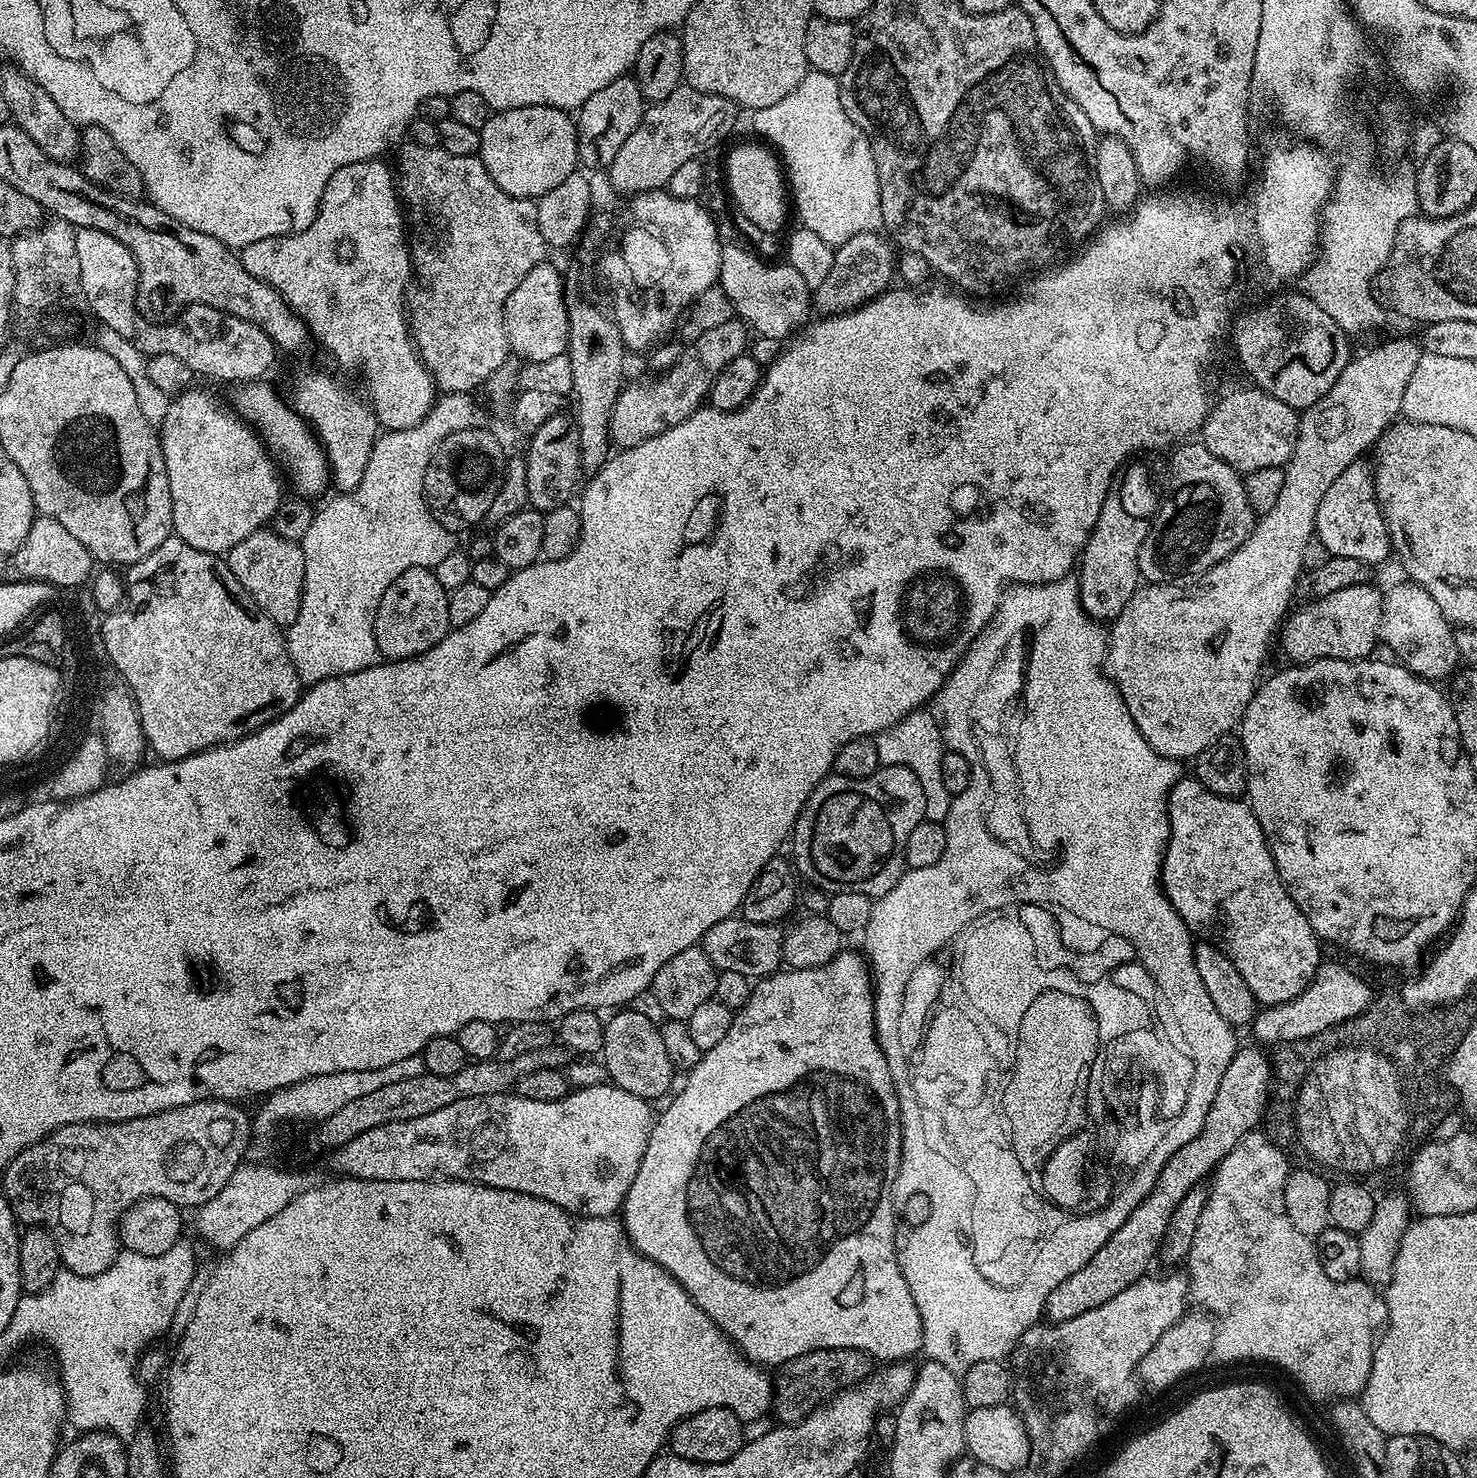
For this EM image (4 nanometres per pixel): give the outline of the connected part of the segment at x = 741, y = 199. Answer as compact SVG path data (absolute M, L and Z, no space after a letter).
M763 143L760 144L740 144L729 154L728 192L743 219L754 222L754 226L759 226L761 230L779 233L788 208L790 212L790 200L786 195L786 176L777 153L769 150Z

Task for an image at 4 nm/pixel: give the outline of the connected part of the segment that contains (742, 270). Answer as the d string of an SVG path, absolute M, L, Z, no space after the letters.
M728 243L721 247L718 286L726 294L733 313L753 333L781 342L787 341L797 329L809 323L808 311L811 313L814 305L808 283L787 262L769 262L757 256L755 251L744 248Z

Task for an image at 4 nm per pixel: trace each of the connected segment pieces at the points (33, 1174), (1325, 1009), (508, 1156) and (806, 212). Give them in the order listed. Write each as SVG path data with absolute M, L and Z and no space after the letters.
M196 1100L181 1108L113 1124L67 1124L10 1161L2 1170L2 1190L21 1225L39 1226L52 1233L60 1263L67 1271L78 1278L102 1274L122 1251L120 1219L128 1208L146 1199L166 1199L181 1209L196 1210L230 1182L230 1176L245 1159L248 1140L253 1139L249 1113L240 1107L230 1100Z
M1321 963L1314 978L1294 998L1285 1004L1270 1004L1261 1007L1250 1025L1250 1031L1257 1045L1269 1046L1268 1044L1287 1045L1291 1040L1306 1039L1308 1035L1320 1034L1330 1030L1331 1027L1345 1023L1354 1019L1358 1014L1362 1014L1372 1003L1374 993L1372 988L1360 976L1355 976L1348 968L1343 968L1340 964Z
M607 1082L589 1088L577 1088L569 1091L567 1096L554 1102L534 1102L534 1098L522 1098L515 1094L494 1094L486 1098L462 1098L450 1102L450 1106L442 1106L442 1110L434 1110L434 1114L426 1114L422 1118L410 1118L390 1122L382 1126L374 1126L374 1130L366 1130L356 1138L346 1142L331 1153L336 1163L337 1173L353 1180L469 1180L471 1184L484 1184L487 1188L510 1190L530 1194L534 1198L542 1198L559 1208L565 1208L573 1214L590 1216L612 1216L621 1211L626 1194L634 1182L634 1174L638 1174L638 1166L642 1166L642 1154L646 1154L648 1131L654 1123L654 1112L651 1112L649 1101L638 1098L626 1090L617 1088Z
M809 71L798 87L786 94L786 98L782 98L782 102L755 109L753 116L756 116L752 124L756 127L757 134L765 136L760 138L767 141L782 157L782 164L790 181L790 192L794 197L794 208L795 211L796 208L800 211L799 223L803 227L814 230L814 234L818 234L822 242L833 246L846 242L846 238L854 238L854 234L874 232L881 227L882 206L876 159L870 150L870 142L864 137L864 131L854 126L846 110L842 110L840 82L837 77Z

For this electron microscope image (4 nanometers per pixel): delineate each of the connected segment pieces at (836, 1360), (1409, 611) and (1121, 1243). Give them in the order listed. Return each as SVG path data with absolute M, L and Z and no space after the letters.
M831 1348L830 1350L814 1350L810 1354L802 1354L798 1358L788 1360L779 1365L774 1376L772 1389L771 1411L781 1425L797 1424L805 1420L815 1408L820 1407L826 1400L831 1400L837 1392L860 1383L873 1371L874 1364L864 1352L849 1348Z
M1403 583L1383 593L1384 613L1380 623L1380 640L1388 643L1389 650L1393 652L1391 655L1414 675L1440 682L1443 676L1451 677L1457 671L1460 660L1453 625L1448 623L1442 610L1438 610L1438 602L1434 602L1434 598L1430 598L1422 586Z
M1260 1046L1251 1047L1237 1047L1230 1066L1226 1066L1226 1074L1222 1074L1222 1082L1218 1082L1218 1094L1214 1094L1214 1102L1210 1102L1204 1129L1162 1166L1148 1197L1134 1209L1130 1218L1126 1218L1126 1222L1122 1222L1122 1226L1118 1226L1110 1242L1106 1242L1106 1246L1102 1246L1102 1250L1098 1250L1098 1254L1094 1254L1094 1258L1090 1258L1090 1262L1078 1270L1078 1274L1070 1274L1066 1282L1055 1287L1048 1295L1044 1311L1049 1321L1078 1318L1078 1314L1086 1314L1086 1310L1094 1310L1094 1306L1110 1302L1114 1294L1122 1294L1126 1286L1145 1275L1151 1269L1148 1267L1152 1260L1154 1264L1157 1259L1166 1226L1170 1226L1170 1214L1174 1214L1186 1190L1205 1181L1222 1162L1222 1158L1226 1158L1226 1154L1238 1146L1241 1138L1253 1131L1260 1119L1265 1119L1270 1093L1274 1088L1274 1071L1268 1065L1268 1056L1264 1053L1267 1051Z

